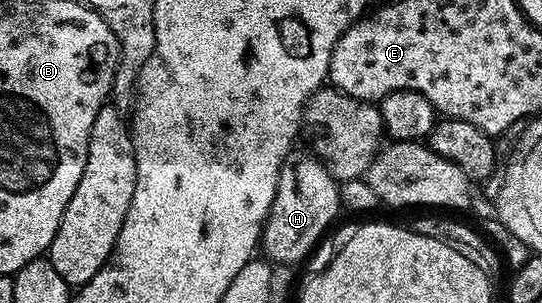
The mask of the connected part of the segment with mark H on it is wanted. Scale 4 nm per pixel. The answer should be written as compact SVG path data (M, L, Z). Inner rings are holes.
M309 156L310 158L302 158L298 163L293 166L293 164L287 165L285 169L282 171L282 176L278 181L278 191L276 192L276 196L272 200L272 208L270 209L270 215L266 217L266 224L262 227L262 237L260 239L260 250L263 255L271 263L279 264L278 262L283 262L284 265L290 266L293 262L298 262L301 258L306 258L310 254L310 249L313 248L314 245L317 244L318 241L322 238L322 233L325 232L326 229L329 228L330 225L334 222L334 217L337 216L338 210L341 211L343 209L342 202L342 192L340 189L339 179L331 173L329 166L322 160L322 158L318 156Z

